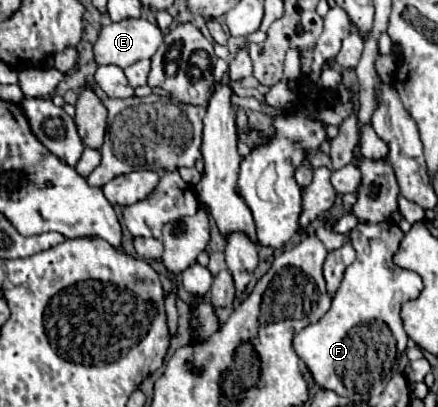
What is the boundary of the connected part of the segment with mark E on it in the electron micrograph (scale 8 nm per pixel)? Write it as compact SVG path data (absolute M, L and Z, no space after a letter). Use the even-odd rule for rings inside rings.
M122 20L104 26L94 44L98 64L128 68L138 60L152 58L162 44L162 32L148 20Z

